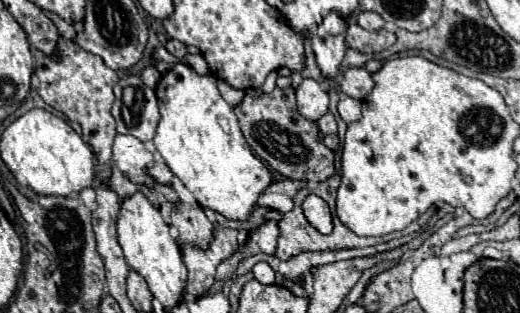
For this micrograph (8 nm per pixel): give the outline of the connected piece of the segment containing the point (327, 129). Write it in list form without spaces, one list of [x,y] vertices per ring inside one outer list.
[[[326,112],[326,114],[318,120],[318,128],[320,128],[322,134],[336,134],[336,132],[338,132],[336,120],[334,120],[334,116],[332,116],[330,112]]]

